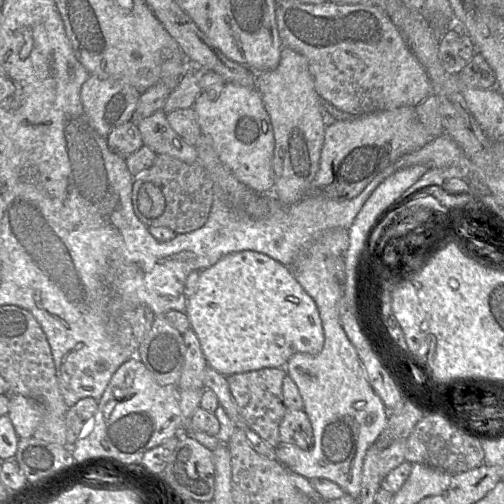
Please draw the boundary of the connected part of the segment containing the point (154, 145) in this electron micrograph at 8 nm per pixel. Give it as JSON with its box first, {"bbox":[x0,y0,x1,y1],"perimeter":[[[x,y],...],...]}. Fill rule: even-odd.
{"bbox":[135,109,198,163],"perimeter":[[[163,109],[135,123],[144,145],[156,154],[167,154],[186,163],[198,160],[195,146],[189,145],[171,128]]]}

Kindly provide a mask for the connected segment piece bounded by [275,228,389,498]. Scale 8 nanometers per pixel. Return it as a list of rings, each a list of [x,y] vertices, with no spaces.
[[[328,229],[307,245],[290,266],[295,279],[318,308],[324,331],[324,346],[316,355],[296,353],[287,362],[287,375],[295,382],[303,399],[303,411],[311,422],[314,444],[311,449],[303,450],[295,445],[280,443],[275,448],[275,457],[285,467],[307,479],[328,479],[339,485],[346,494],[358,498],[364,457],[385,429],[389,412],[369,384],[356,349],[340,324],[340,299],[344,294],[345,257],[348,246],[348,229]]]

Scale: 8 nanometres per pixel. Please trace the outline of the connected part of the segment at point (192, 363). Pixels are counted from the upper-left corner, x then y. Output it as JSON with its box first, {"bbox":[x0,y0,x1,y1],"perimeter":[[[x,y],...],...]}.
{"bbox":[178,328,208,390],"perimeter":[[[189,328],[182,334],[185,355],[178,389],[204,390],[204,370],[208,366],[202,352],[199,339],[193,329]]]}

